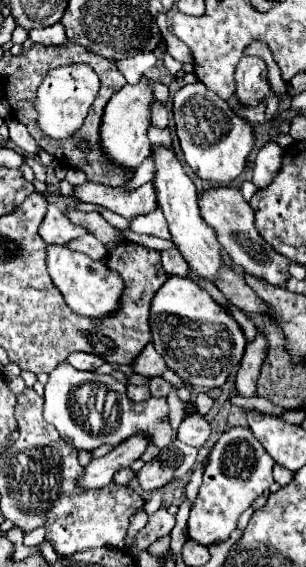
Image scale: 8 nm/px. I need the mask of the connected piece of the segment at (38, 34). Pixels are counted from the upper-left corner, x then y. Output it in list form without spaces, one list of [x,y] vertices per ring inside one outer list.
[[[58,22],[58,24],[48,26],[48,28],[30,30],[30,40],[32,42],[40,42],[44,46],[54,46],[54,44],[64,44],[68,38],[64,34],[64,26]]]

